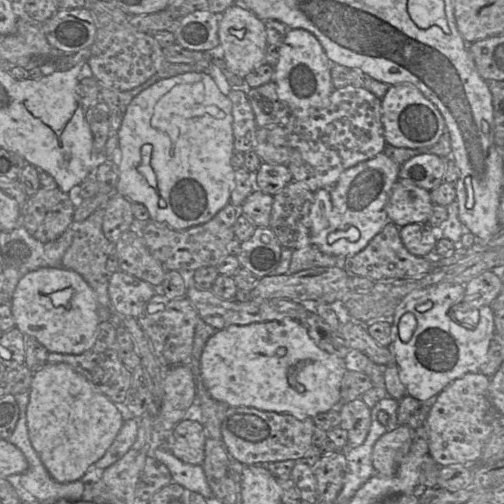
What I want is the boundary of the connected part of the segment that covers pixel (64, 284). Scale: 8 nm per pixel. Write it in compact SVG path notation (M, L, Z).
M55 266L27 272L18 281L10 306L15 327L34 337L49 352L78 355L95 341L100 323L96 297L83 277L71 269Z

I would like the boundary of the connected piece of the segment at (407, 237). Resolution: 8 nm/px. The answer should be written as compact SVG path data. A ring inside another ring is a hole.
M412 223L399 228L403 245L408 252L417 257L434 255L439 235L427 223Z

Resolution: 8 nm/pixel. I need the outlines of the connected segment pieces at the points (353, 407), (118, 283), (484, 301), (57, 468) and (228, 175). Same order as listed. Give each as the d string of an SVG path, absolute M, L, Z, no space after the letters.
M359 397L352 401L341 403L338 407L340 427L346 431L349 445L361 445L370 430L371 409Z
M118 270L110 275L108 294L115 312L137 318L155 295L155 288L144 280Z
M485 271L471 279L465 289L464 299L457 305L457 310L464 305L467 308L491 306L502 290L502 280L493 271Z
M46 363L33 372L26 421L30 442L51 477L60 483L80 480L88 468L103 457L125 421L109 397L66 363Z
M187 72L157 81L135 96L125 111L118 131L118 146L121 159L118 165L119 177L115 191L132 203L143 204L150 215L150 219L175 230L184 230L211 220L223 207L230 203L230 196L234 185L235 169L231 164L234 153L232 102L221 92L214 79L206 73Z

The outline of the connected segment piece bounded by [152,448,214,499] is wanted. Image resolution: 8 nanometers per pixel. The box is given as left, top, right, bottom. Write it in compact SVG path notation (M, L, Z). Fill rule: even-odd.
M155 448L153 456L167 466L172 481L185 489L201 494L205 499L214 497L202 465L192 465L176 458L171 451Z

